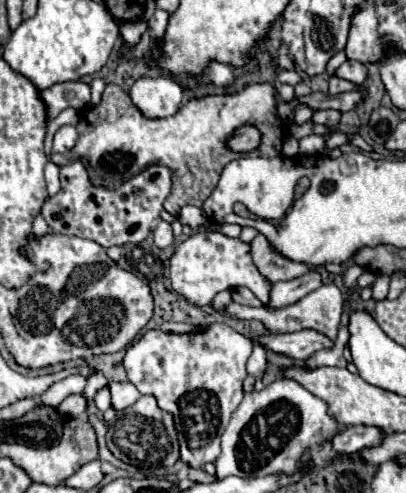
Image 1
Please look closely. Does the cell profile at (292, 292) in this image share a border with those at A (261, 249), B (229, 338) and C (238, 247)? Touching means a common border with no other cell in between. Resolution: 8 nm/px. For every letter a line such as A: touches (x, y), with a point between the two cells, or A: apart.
A: touches (292, 278)
B: apart
C: touches (270, 294)

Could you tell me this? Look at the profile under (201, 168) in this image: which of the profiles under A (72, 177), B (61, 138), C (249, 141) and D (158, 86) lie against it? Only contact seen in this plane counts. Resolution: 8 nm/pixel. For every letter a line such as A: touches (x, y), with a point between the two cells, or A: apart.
A: touches (124, 180)
B: touches (72, 146)
C: touches (239, 127)
D: touches (148, 116)

